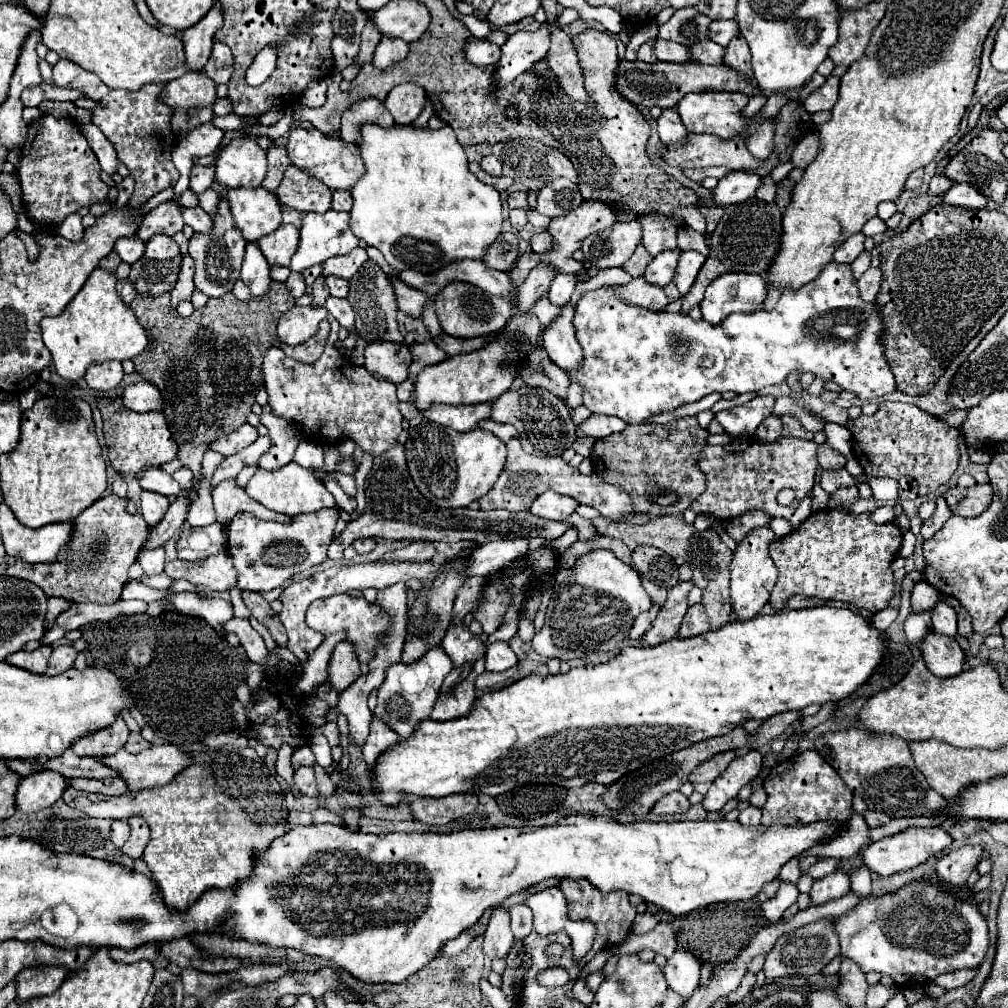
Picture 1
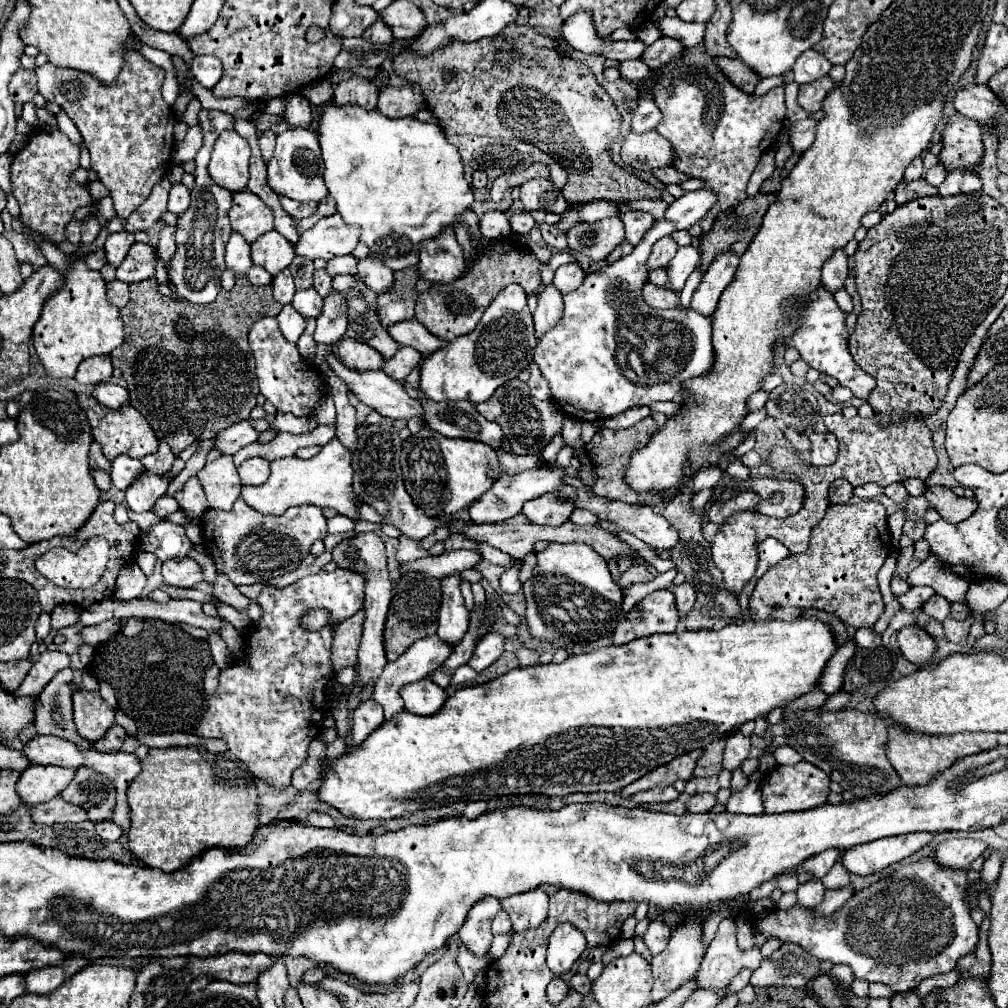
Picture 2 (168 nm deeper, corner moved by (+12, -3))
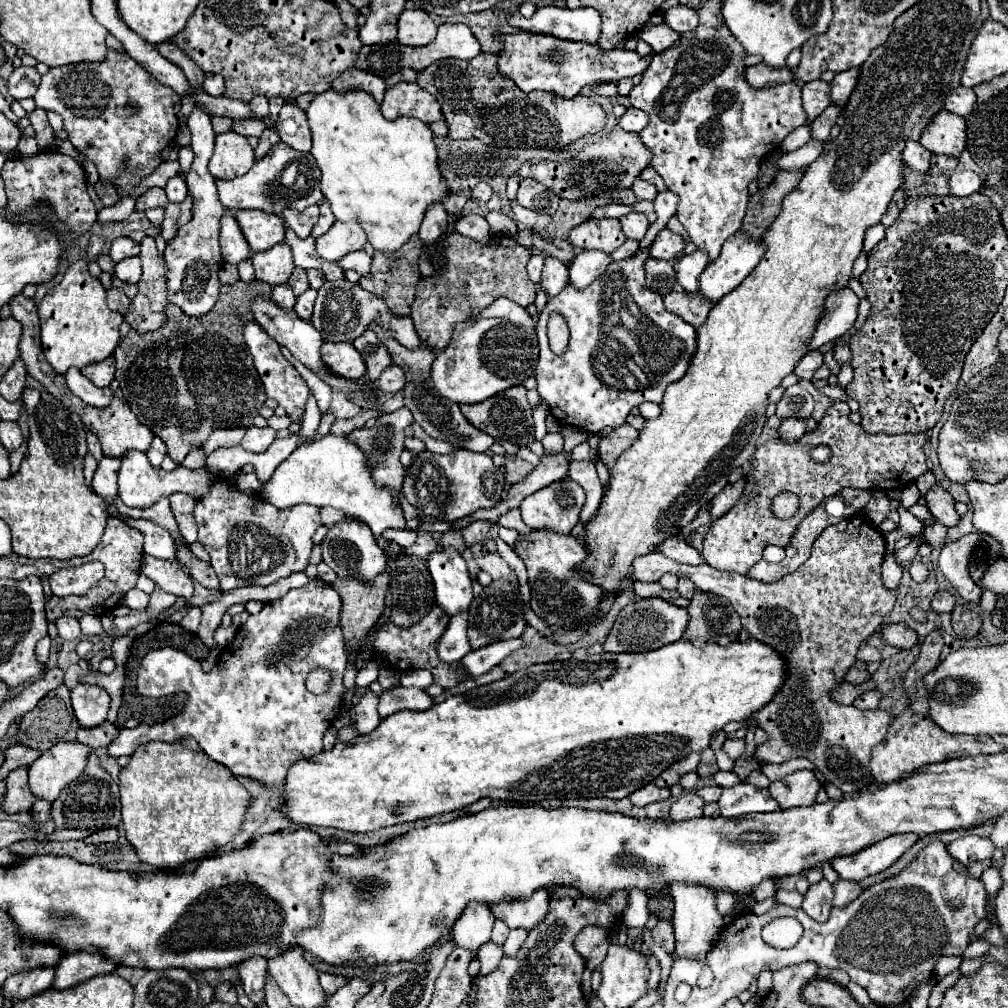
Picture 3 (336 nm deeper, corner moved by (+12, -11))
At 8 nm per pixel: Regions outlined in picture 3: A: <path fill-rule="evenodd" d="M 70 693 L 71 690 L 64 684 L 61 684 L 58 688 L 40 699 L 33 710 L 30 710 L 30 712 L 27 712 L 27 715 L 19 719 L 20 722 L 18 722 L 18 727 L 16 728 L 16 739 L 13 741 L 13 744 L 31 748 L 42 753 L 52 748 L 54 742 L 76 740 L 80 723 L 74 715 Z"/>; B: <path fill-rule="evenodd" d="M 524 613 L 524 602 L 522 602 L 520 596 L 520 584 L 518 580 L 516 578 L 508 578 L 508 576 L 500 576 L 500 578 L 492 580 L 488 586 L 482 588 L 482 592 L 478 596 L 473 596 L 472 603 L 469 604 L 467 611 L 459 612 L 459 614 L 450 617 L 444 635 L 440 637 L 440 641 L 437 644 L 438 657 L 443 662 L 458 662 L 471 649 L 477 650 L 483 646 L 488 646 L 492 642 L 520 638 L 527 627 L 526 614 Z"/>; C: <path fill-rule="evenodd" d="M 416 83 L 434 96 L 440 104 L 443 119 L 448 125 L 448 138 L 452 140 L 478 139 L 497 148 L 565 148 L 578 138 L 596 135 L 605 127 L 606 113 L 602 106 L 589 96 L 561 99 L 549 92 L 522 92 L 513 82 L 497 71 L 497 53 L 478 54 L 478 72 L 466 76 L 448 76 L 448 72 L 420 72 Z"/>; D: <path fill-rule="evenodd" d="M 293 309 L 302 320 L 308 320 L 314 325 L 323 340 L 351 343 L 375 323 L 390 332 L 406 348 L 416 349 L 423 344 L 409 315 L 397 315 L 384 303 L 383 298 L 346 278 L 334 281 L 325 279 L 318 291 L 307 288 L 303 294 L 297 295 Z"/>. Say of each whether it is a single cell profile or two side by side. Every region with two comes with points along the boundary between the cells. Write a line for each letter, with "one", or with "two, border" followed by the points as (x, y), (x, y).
A: one
B: two, border (467, 610), (466, 634), (471, 648)
C: one
D: two, border (317, 291), (313, 306), (309, 321)

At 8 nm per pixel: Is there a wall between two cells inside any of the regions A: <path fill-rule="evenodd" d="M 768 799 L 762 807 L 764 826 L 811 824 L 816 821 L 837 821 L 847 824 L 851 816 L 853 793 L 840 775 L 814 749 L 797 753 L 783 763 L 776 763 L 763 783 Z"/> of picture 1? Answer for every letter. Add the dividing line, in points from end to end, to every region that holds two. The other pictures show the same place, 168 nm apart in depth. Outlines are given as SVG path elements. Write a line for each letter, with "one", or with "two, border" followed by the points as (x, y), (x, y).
A: one

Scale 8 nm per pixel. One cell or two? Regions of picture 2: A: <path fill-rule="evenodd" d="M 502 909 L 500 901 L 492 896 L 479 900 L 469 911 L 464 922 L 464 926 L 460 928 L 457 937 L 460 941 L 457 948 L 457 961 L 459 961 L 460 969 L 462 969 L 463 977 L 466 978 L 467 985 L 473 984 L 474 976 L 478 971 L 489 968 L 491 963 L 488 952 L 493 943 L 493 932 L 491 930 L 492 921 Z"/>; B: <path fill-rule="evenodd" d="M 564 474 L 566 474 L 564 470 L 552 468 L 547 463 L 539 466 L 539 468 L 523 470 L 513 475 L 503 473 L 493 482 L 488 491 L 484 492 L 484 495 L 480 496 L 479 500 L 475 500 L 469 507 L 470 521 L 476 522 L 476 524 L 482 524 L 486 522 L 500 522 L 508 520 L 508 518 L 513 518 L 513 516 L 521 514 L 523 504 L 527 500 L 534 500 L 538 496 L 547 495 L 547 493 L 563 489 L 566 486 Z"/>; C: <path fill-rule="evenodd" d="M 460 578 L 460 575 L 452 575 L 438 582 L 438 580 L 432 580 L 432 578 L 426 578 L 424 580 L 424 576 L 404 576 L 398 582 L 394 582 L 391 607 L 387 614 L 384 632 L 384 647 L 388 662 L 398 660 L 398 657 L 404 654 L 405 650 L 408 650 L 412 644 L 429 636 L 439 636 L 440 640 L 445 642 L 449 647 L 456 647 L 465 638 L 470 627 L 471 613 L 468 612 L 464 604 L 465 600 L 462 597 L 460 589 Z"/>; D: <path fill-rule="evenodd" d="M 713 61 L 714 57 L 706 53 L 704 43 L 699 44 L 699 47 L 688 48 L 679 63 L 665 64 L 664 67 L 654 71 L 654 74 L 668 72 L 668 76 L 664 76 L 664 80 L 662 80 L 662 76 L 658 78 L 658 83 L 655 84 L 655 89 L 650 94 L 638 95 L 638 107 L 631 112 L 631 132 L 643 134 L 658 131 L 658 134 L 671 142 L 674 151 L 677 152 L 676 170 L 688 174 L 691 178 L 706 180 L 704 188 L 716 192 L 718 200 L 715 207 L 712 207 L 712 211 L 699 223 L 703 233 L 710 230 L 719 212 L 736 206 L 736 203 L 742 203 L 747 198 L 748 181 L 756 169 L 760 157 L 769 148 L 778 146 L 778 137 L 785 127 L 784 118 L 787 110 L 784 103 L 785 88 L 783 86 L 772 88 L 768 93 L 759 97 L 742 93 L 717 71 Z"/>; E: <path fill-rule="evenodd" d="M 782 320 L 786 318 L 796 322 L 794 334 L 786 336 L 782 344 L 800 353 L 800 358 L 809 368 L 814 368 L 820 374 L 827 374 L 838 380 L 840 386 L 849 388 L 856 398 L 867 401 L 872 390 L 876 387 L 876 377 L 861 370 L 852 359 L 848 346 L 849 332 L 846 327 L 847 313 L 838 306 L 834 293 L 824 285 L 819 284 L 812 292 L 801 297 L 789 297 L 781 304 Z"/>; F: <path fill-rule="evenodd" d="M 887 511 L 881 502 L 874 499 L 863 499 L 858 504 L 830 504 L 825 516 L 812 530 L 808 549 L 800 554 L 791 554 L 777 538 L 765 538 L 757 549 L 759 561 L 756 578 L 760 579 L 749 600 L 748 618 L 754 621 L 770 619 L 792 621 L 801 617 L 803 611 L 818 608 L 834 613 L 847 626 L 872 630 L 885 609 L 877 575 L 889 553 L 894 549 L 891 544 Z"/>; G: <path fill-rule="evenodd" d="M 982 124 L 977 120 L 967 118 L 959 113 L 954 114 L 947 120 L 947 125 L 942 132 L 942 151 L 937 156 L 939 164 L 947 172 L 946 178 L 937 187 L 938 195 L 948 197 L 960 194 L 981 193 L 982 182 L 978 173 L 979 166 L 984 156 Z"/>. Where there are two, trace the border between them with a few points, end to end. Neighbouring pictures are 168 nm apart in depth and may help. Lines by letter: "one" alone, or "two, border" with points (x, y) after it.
A: two, border (460, 942), (475, 955), (487, 955)
B: one
C: two, border (441, 582), (441, 603), (437, 615), (437, 634)
D: two, border (650, 94), (662, 115), (655, 127), (656, 130)
E: one
F: two, border (790, 554), (774, 563), (759, 577)
G: two, border (977, 172), (955, 169), (947, 173)

